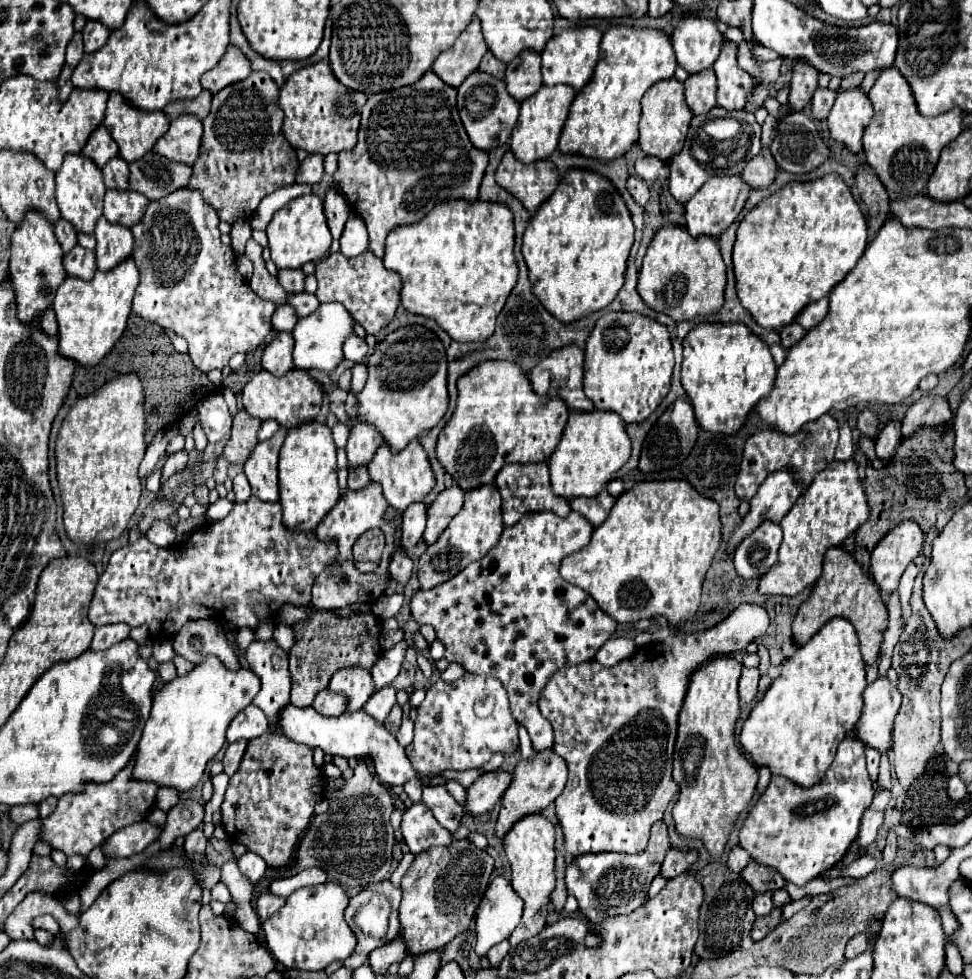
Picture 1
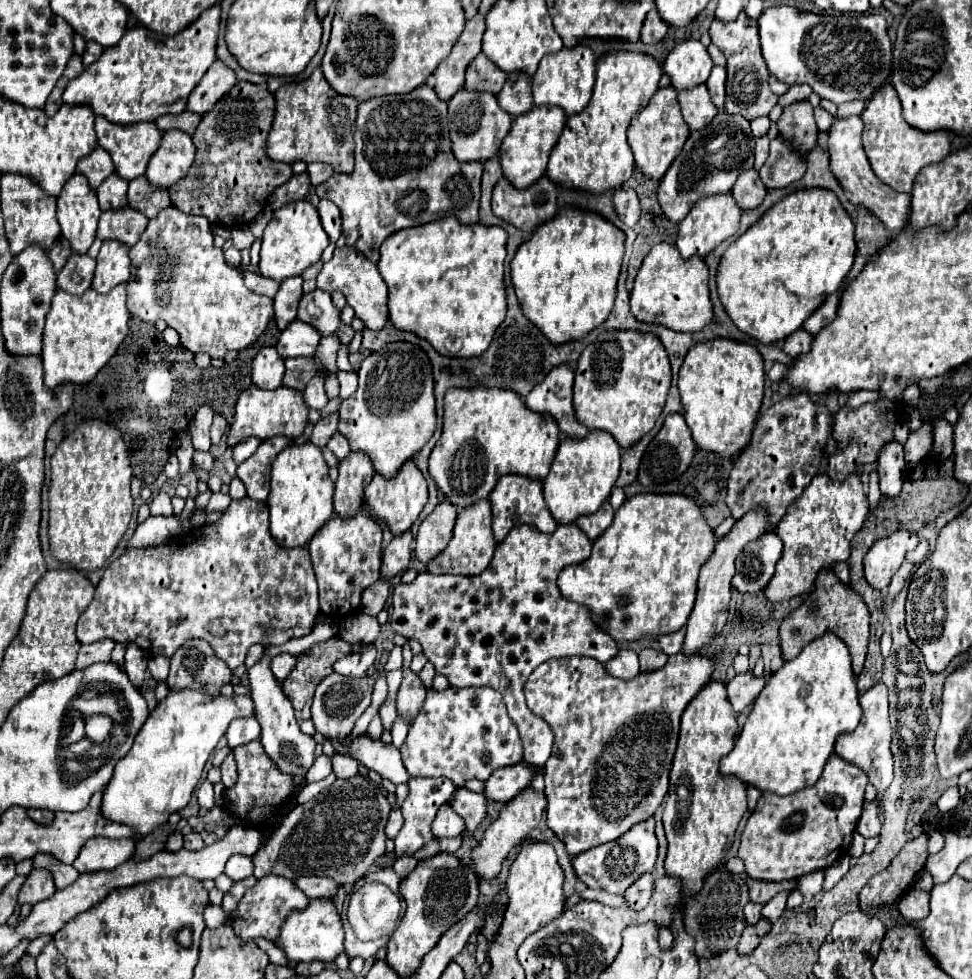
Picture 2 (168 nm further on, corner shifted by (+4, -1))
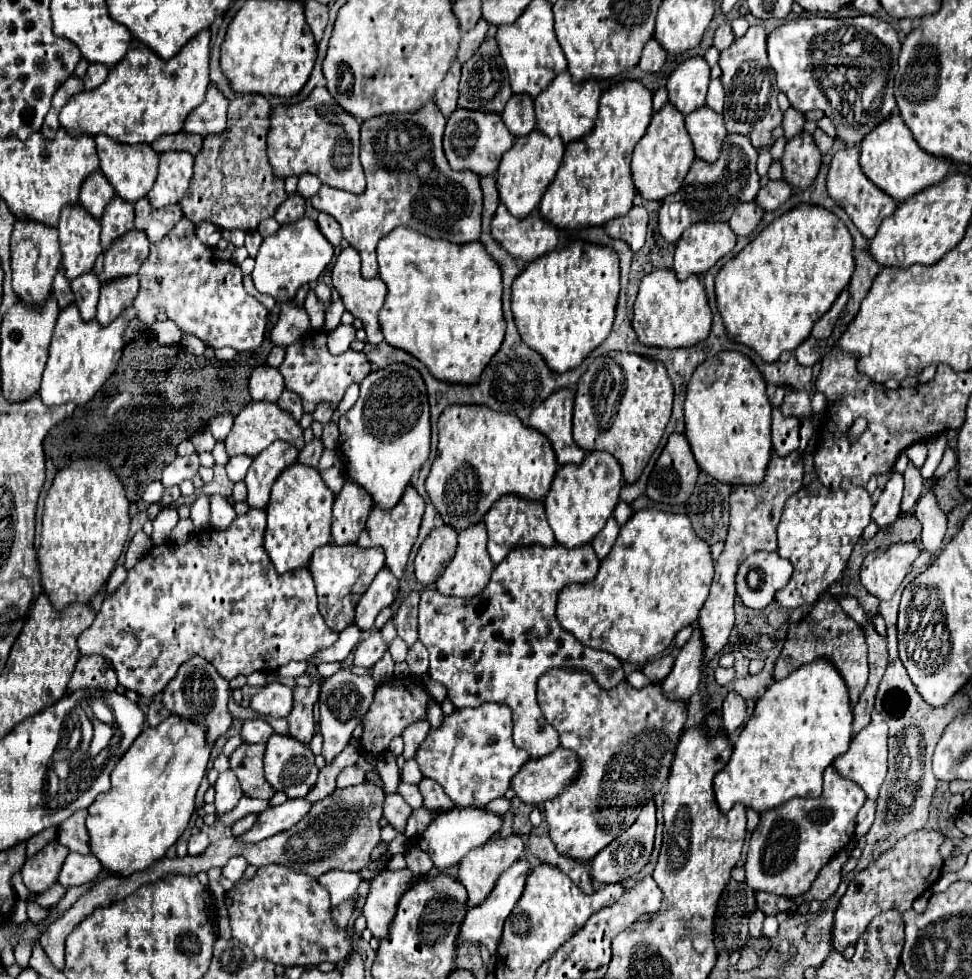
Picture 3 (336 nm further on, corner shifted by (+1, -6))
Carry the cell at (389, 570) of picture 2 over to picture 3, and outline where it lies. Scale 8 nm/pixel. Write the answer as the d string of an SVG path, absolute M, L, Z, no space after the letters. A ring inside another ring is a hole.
M383 569L373 579L373 583L365 591L365 595L359 599L359 603L355 607L353 625L357 625L359 631L373 629L375 617L379 615L381 609L389 607L395 601L397 593L399 593L399 579L393 577L393 575L389 575L389 571Z

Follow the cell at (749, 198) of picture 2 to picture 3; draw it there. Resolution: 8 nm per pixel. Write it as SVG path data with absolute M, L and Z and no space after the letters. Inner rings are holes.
M755 201L741 203L741 205L737 205L733 217L729 219L729 227L737 237L747 237L757 229L761 217L763 217L763 211L761 211L761 207L757 207Z

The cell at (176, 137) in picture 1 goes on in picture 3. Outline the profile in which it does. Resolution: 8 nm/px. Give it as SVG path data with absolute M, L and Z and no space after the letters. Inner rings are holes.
M169 151L161 155L159 175L149 191L147 199L155 209L163 209L167 205L179 203L185 195L189 181L193 177L193 157L183 151Z

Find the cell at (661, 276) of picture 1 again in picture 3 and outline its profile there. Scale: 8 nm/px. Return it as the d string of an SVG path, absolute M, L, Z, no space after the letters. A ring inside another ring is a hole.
M667 269L645 275L637 293L631 325L637 333L639 343L645 347L677 349L693 347L705 341L711 331L711 309L701 279L697 275L691 275L689 279L679 281L673 271Z

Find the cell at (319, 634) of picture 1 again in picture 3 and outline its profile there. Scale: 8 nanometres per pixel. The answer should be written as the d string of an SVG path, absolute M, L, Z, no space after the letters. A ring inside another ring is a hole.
M313 677L313 685L307 689L307 695L295 695L295 707L287 717L289 723L289 737L297 739L299 743L309 743L315 733L315 719L313 719L313 705L319 691L319 677Z

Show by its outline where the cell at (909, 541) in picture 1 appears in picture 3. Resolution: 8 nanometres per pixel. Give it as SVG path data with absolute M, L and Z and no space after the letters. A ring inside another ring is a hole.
M895 543L889 547L879 547L869 553L861 567L863 587L881 601L893 597L905 575L911 571L919 549L915 543Z

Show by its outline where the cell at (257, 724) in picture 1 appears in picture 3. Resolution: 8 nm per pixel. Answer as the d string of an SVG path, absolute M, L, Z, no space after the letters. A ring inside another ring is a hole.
M255 719L255 721L245 721L243 723L241 735L243 735L245 743L267 743L269 737L273 735L273 731L275 729L267 721Z

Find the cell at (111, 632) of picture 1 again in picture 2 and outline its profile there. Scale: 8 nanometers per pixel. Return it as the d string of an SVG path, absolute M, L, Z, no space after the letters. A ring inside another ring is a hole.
M104 638L104 640L98 640L94 644L86 644L86 646L80 646L80 652L78 652L78 660L76 660L76 668L82 670L82 668L88 668L96 662L108 662L110 660L110 654L114 650L114 642Z

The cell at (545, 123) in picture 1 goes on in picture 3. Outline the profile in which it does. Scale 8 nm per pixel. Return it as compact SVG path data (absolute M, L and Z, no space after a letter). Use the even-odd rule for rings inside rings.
M533 131L533 135L527 135L525 139L517 139L515 145L503 155L495 181L497 181L499 199L513 217L525 219L539 207L543 193L547 191L553 177L557 175L563 153L565 153L565 145L561 143L561 139L549 139L539 131Z

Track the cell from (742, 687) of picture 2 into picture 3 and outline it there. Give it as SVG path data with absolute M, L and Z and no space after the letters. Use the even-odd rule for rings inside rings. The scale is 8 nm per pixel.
M731 691L727 695L727 699L725 699L725 703L723 703L721 713L723 713L723 725L721 725L721 729L725 731L725 735L731 735L745 721L745 699L741 699L739 695L735 695Z

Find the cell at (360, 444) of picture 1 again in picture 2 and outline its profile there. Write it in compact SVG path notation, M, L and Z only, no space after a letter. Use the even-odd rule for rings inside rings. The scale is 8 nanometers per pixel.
M352 450L338 466L338 480L334 492L334 510L338 516L348 518L360 510L360 500L366 484L374 476L370 456L362 450Z

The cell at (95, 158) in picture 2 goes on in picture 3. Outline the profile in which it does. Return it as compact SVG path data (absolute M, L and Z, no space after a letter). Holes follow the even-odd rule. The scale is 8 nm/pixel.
M95 171L87 181L85 187L81 187L81 195L79 195L79 203L85 207L85 211L89 215L93 215L99 223L103 217L105 207L109 205L109 201L113 199L113 189L109 187L109 183L105 183L105 179L101 179L101 171Z

